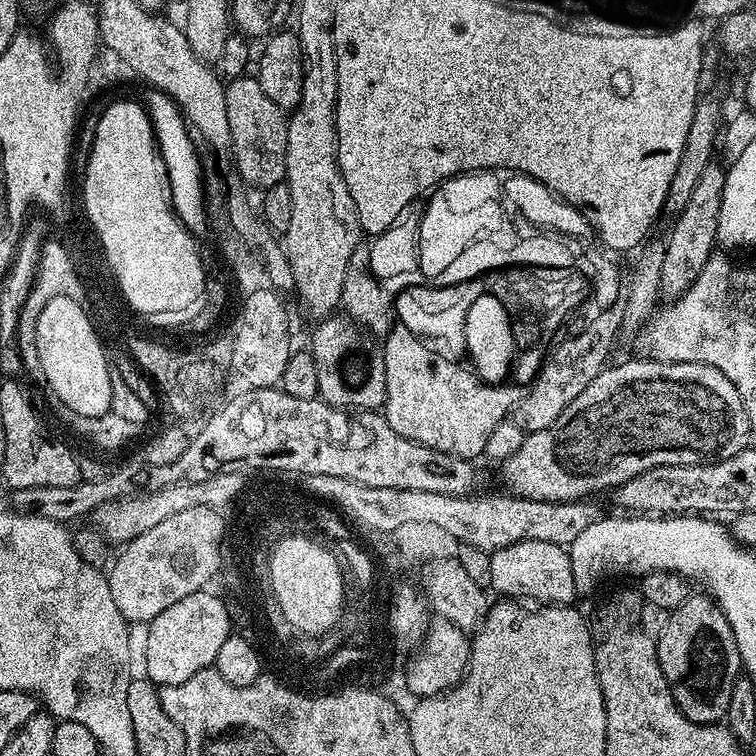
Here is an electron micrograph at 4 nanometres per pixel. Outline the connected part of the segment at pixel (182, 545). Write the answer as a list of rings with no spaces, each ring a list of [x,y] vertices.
[[[202,505],[170,514],[166,522],[158,522],[146,534],[138,534],[138,538],[123,545],[120,557],[111,561],[106,575],[110,594],[114,594],[114,603],[125,620],[143,625],[158,618],[174,602],[182,602],[182,598],[194,594],[193,588],[203,583],[216,566],[217,541],[220,541],[220,519],[216,509]]]

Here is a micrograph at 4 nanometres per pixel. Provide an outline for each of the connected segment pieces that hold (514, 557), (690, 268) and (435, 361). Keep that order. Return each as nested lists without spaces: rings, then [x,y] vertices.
[[[523,540],[514,542],[490,555],[490,588],[504,598],[533,596],[536,602],[547,602],[552,606],[568,606],[577,599],[574,586],[574,570],[570,570],[567,547],[554,542]]]
[[[713,162],[702,170],[702,178],[698,178],[690,202],[686,202],[686,210],[682,210],[672,221],[672,233],[666,236],[665,258],[662,265],[660,291],[668,298],[681,296],[702,274],[702,266],[717,251],[716,235],[718,234],[718,210],[722,210],[722,190],[724,189],[725,169]]]
[[[399,322],[393,323],[387,336],[383,337],[382,347],[384,350],[384,365],[386,366],[386,398],[384,399],[382,415],[386,418],[386,422],[390,422],[390,426],[394,426],[394,430],[398,430],[398,434],[402,434],[402,438],[410,438],[422,446],[430,446],[430,450],[442,450],[442,454],[454,454],[458,458],[466,458],[470,461],[475,461],[477,459],[476,456],[478,456],[478,458],[483,457],[484,451],[486,450],[486,442],[489,441],[490,434],[497,429],[500,422],[509,419],[512,409],[515,408],[516,403],[518,403],[521,398],[521,389],[516,389],[515,386],[512,385],[512,382],[489,384],[487,380],[481,380],[471,367],[465,366],[465,368],[463,368],[463,363],[455,360],[447,360],[438,354],[434,354],[434,350],[426,347],[406,325]]]

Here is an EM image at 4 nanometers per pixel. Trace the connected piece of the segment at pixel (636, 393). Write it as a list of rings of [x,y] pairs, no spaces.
[[[651,358],[643,359],[624,360],[621,364],[614,365],[615,363],[613,363],[611,366],[604,367],[598,374],[598,378],[594,378],[594,382],[590,382],[590,386],[586,386],[586,390],[582,390],[582,394],[578,394],[578,398],[574,398],[574,402],[570,402],[570,406],[566,406],[566,410],[562,410],[562,414],[558,414],[558,422],[554,422],[554,426],[546,426],[546,430],[527,433],[518,452],[503,461],[504,484],[508,487],[505,489],[511,495],[521,496],[527,500],[549,500],[550,502],[583,500],[595,497],[592,496],[595,492],[605,491],[604,493],[607,493],[609,490],[617,488],[622,482],[634,478],[634,474],[654,470],[654,466],[709,464],[710,462],[718,462],[722,458],[730,458],[749,447],[748,435],[753,429],[746,418],[746,406],[742,406],[742,398],[738,394],[738,390],[734,390],[734,382],[730,382],[730,378],[726,378],[726,374],[714,370],[714,366],[706,366],[705,364],[687,364],[686,362],[671,364]]]

